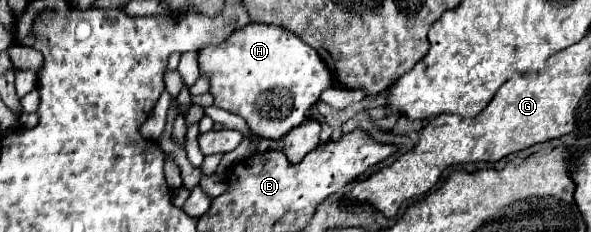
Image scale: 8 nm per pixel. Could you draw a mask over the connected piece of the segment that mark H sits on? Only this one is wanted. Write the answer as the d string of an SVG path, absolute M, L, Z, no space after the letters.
M250 23L242 29L232 31L230 37L226 37L222 43L202 49L198 53L198 59L202 71L210 75L210 93L214 95L214 105L240 115L254 135L266 139L280 139L292 127L306 121L310 107L320 99L322 91L332 85L332 75L328 67L310 45L306 45L298 35L290 33L288 29L266 23Z

